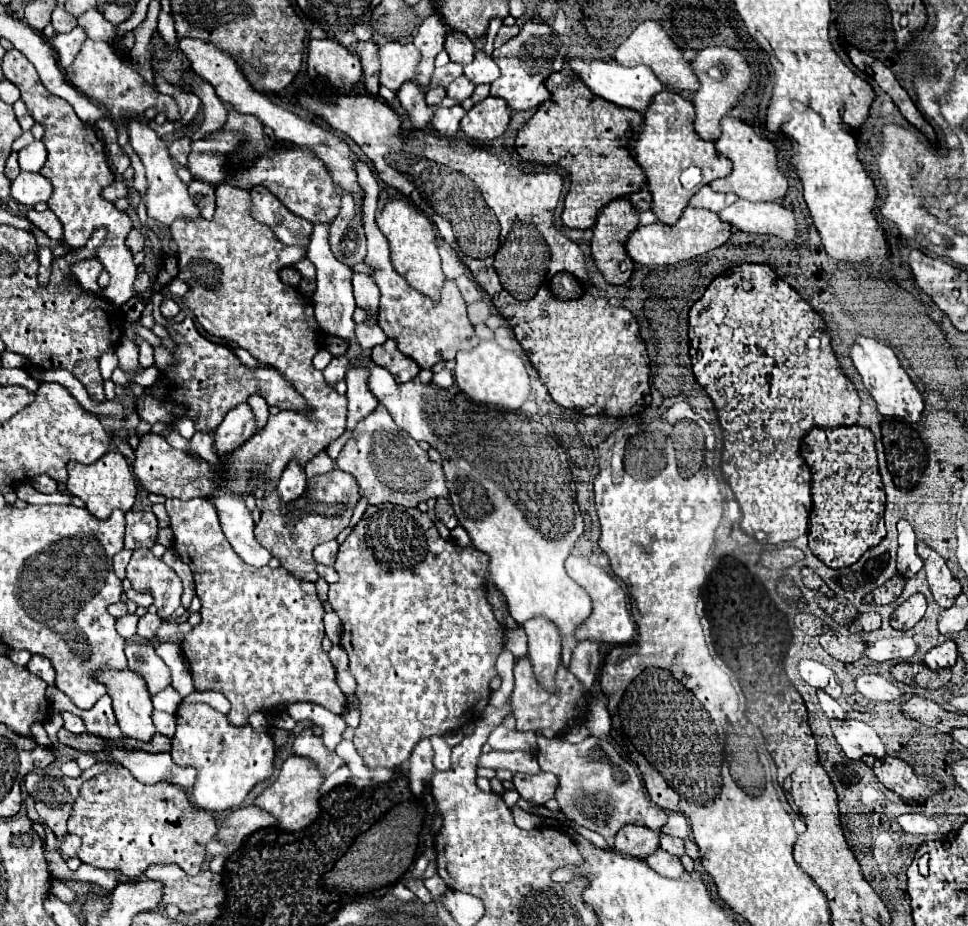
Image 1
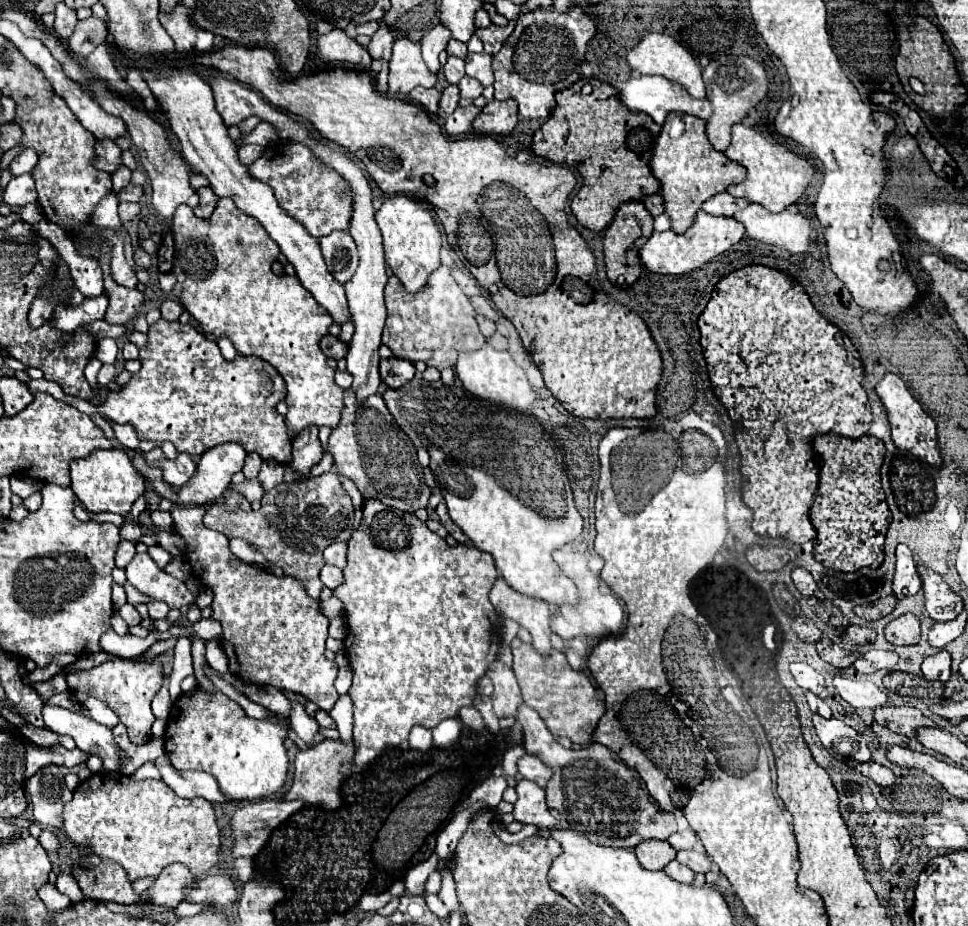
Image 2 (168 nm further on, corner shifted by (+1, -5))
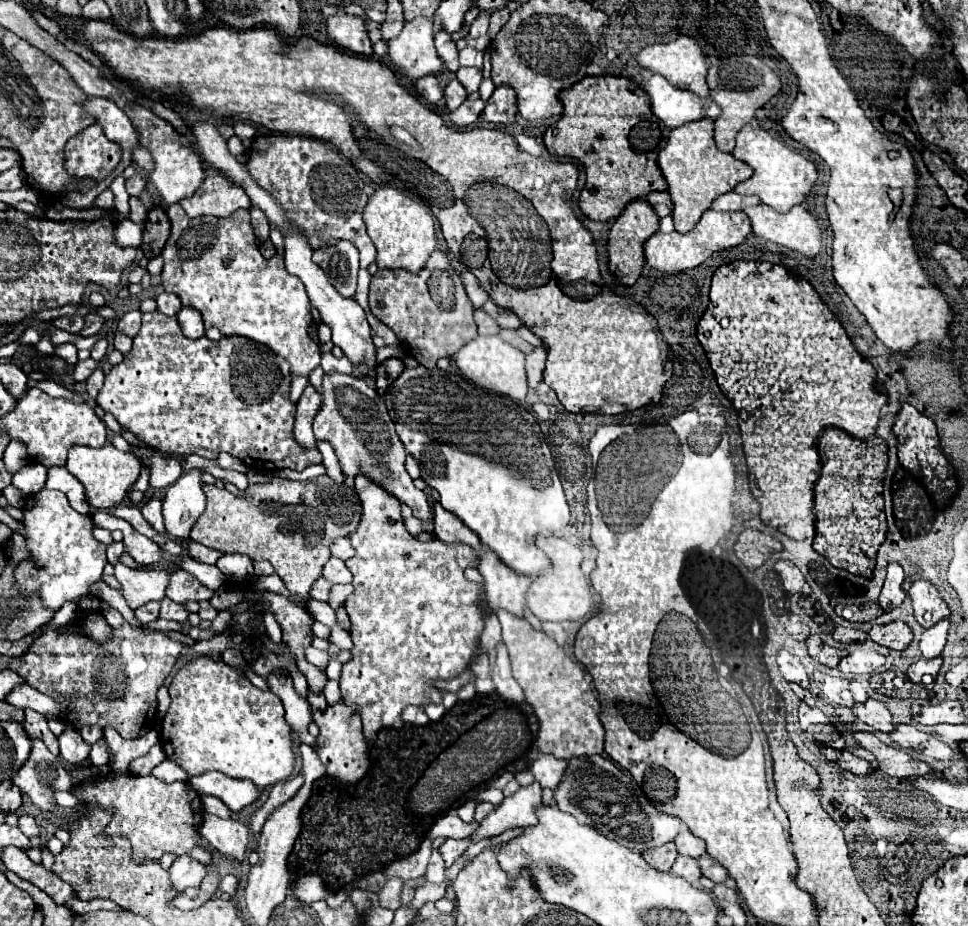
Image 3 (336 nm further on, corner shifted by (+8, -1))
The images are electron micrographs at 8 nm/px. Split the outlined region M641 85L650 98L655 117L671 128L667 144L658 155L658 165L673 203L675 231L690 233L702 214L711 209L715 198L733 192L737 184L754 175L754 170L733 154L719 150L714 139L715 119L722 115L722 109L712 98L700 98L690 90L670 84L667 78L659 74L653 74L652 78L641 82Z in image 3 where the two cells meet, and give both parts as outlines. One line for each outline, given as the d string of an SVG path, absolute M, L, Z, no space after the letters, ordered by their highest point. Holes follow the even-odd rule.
M653 74L641 85L650 98L653 114L668 128L684 126L702 118L716 119L722 115L722 109L712 98L700 98L690 90L670 84L667 78L659 74Z
M702 118L684 126L671 129L667 144L658 155L659 169L667 182L667 193L673 203L672 216L675 231L690 233L706 210L711 209L715 198L733 192L737 184L754 175L750 165L741 162L733 154L719 150L715 139L715 119Z

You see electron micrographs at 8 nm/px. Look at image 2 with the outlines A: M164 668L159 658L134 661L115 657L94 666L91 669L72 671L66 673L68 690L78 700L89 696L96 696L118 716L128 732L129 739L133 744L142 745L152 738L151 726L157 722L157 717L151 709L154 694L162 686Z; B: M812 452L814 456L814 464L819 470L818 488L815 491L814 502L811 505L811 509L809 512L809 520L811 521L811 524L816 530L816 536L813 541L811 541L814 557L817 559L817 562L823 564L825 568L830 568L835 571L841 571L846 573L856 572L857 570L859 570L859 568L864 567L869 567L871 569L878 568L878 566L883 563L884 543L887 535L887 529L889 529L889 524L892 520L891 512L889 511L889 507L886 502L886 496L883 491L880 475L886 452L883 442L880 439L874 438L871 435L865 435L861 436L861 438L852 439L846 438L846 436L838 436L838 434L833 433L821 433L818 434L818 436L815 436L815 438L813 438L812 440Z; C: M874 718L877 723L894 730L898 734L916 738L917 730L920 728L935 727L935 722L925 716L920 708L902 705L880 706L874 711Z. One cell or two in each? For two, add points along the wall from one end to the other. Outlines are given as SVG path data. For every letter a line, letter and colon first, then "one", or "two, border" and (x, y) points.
A: one
B: one
C: one

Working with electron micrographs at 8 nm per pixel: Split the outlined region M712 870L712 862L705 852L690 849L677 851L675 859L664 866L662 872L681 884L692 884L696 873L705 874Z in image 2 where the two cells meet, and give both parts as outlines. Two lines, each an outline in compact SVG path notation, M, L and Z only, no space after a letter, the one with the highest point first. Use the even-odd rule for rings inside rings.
M692 849L677 851L674 860L688 866L689 869L696 873L705 874L714 870L712 862L705 852L696 852Z
M677 860L669 862L668 866L664 866L662 872L665 872L669 878L681 882L681 884L692 884L696 875L696 872L693 872L688 866L680 864Z

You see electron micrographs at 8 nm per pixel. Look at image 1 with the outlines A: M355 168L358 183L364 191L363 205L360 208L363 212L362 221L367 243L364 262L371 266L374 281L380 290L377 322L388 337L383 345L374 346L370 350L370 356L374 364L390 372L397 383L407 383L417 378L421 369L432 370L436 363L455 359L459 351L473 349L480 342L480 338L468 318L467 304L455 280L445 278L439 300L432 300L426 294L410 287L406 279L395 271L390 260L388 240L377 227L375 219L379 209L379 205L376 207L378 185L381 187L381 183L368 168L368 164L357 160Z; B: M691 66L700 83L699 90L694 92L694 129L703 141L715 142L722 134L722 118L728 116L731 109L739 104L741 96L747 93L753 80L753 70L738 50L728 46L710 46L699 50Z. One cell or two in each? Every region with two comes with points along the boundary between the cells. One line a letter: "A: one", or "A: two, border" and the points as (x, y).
A: two, border (388, 338), (395, 343), (401, 352), (409, 356), (421, 368)
B: one

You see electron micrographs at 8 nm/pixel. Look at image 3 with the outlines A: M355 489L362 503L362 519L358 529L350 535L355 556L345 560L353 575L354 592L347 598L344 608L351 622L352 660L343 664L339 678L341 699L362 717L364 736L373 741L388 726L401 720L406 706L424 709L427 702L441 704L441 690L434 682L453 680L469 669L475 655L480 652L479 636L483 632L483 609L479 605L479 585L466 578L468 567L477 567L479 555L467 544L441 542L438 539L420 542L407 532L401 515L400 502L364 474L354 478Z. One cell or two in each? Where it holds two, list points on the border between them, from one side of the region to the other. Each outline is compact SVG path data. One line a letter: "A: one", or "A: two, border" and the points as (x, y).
A: one

